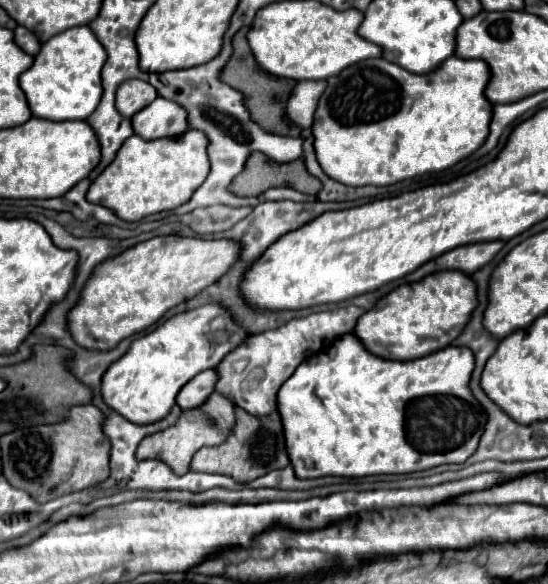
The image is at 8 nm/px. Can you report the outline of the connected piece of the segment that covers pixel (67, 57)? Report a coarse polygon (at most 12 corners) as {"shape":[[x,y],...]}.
{"shape":[[88,26],[46,40],[20,76],[32,116],[86,120],[106,52]]}

